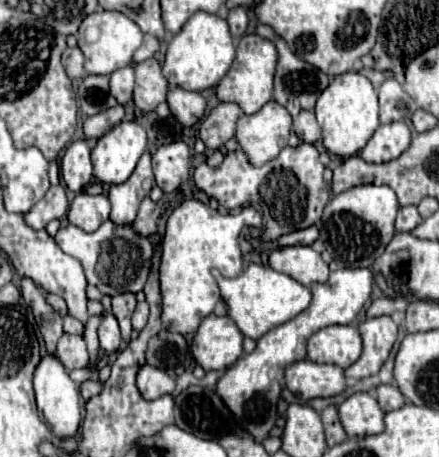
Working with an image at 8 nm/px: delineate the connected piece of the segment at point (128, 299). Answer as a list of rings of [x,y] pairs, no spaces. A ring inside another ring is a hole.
[[[124,292],[124,294],[118,294],[112,298],[112,310],[110,312],[116,316],[120,330],[122,330],[122,338],[126,342],[130,340],[130,332],[132,332],[130,316],[132,316],[134,308],[136,308],[136,296],[130,292]]]

